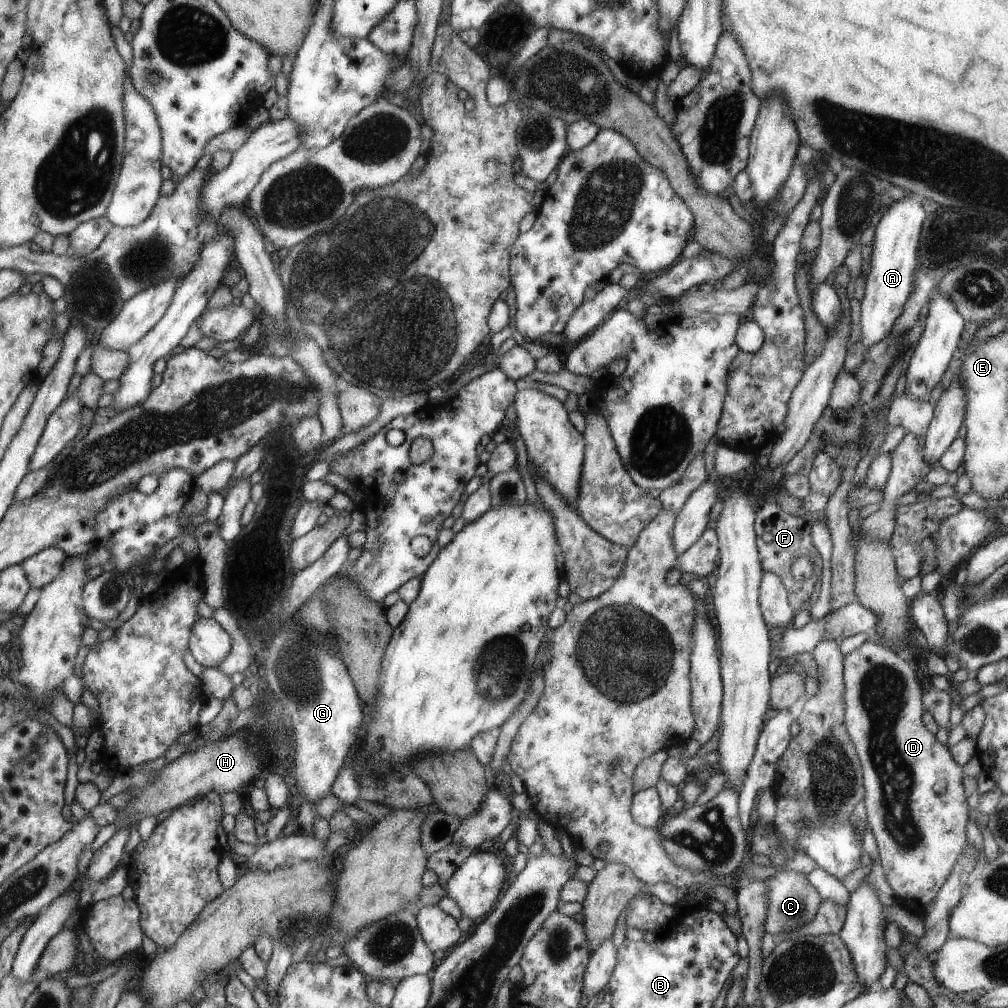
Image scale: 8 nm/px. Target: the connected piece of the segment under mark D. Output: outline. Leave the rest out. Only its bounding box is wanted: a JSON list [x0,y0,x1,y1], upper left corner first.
[842,642,969,897]

